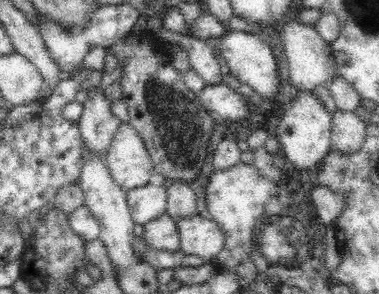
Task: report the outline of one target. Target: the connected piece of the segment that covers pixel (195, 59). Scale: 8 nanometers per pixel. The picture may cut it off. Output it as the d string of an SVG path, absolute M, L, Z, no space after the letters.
M162 28L158 29L155 35L165 43L181 45L187 51L190 67L199 74L206 85L221 82L223 71L221 71L213 46L208 41L187 34L167 32Z

